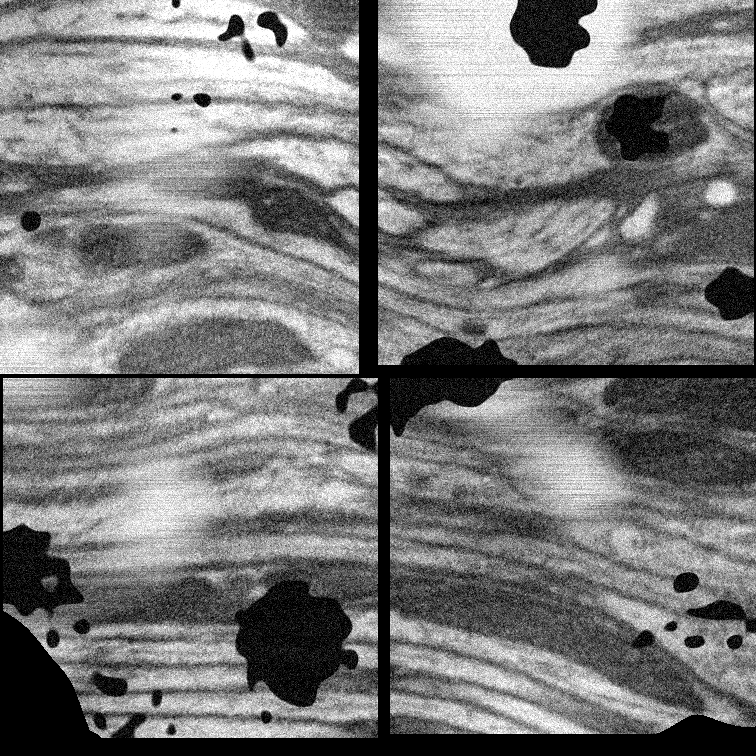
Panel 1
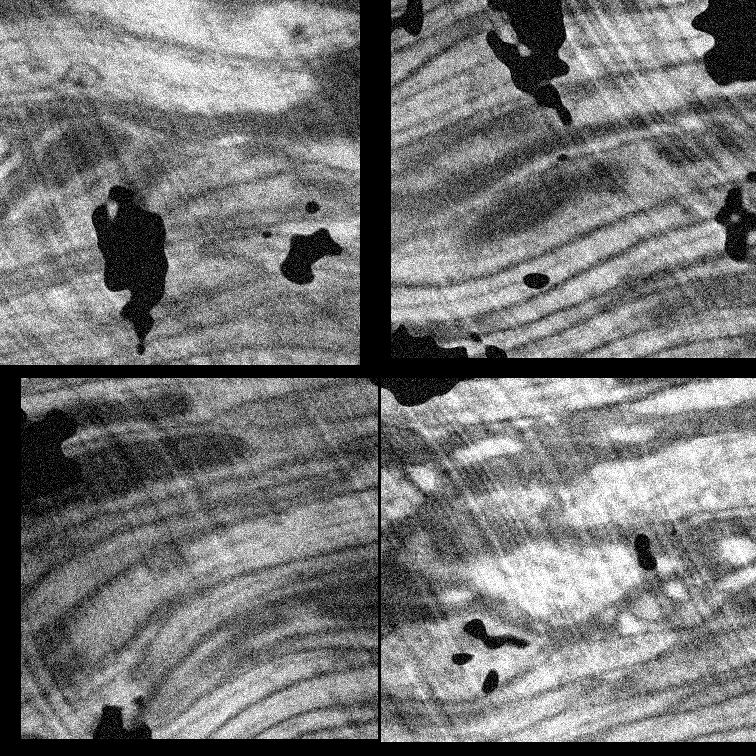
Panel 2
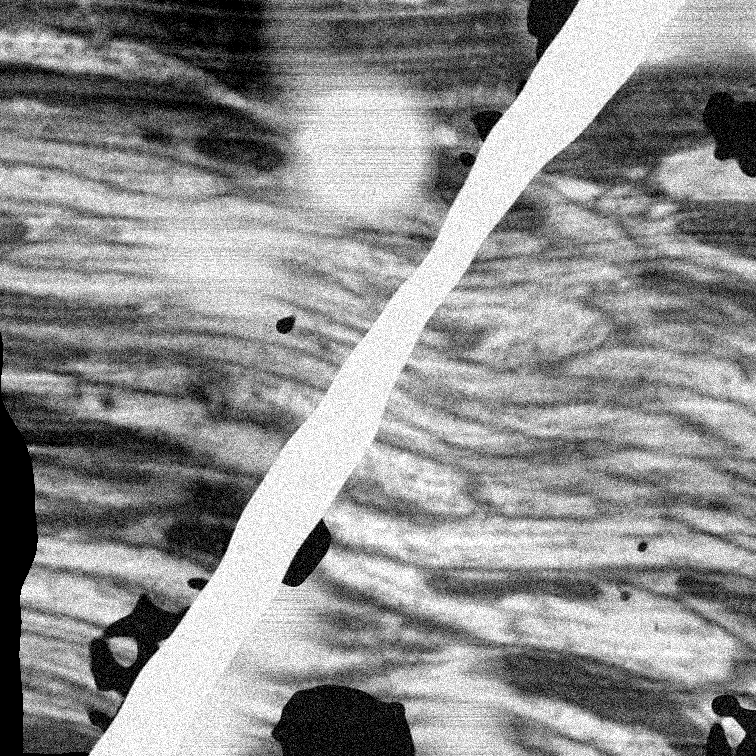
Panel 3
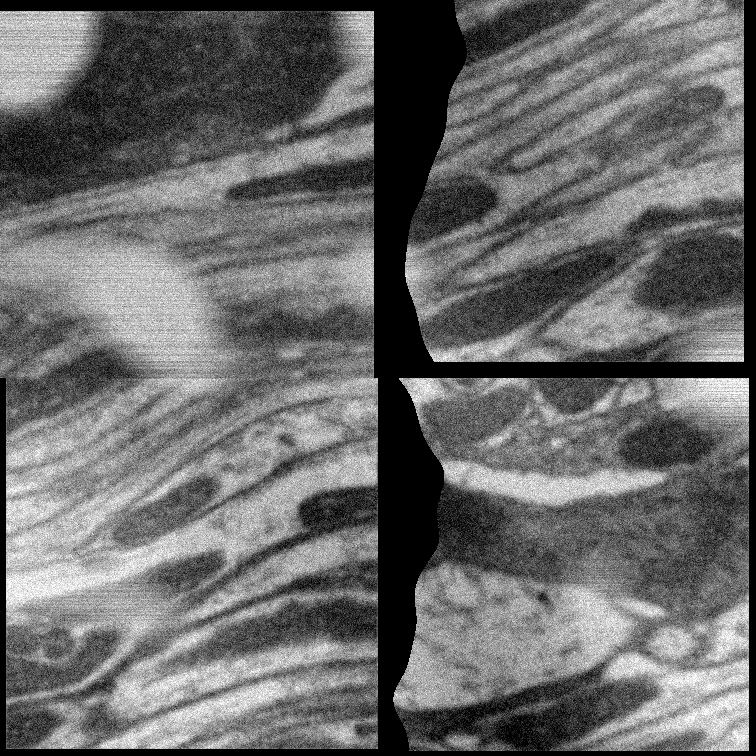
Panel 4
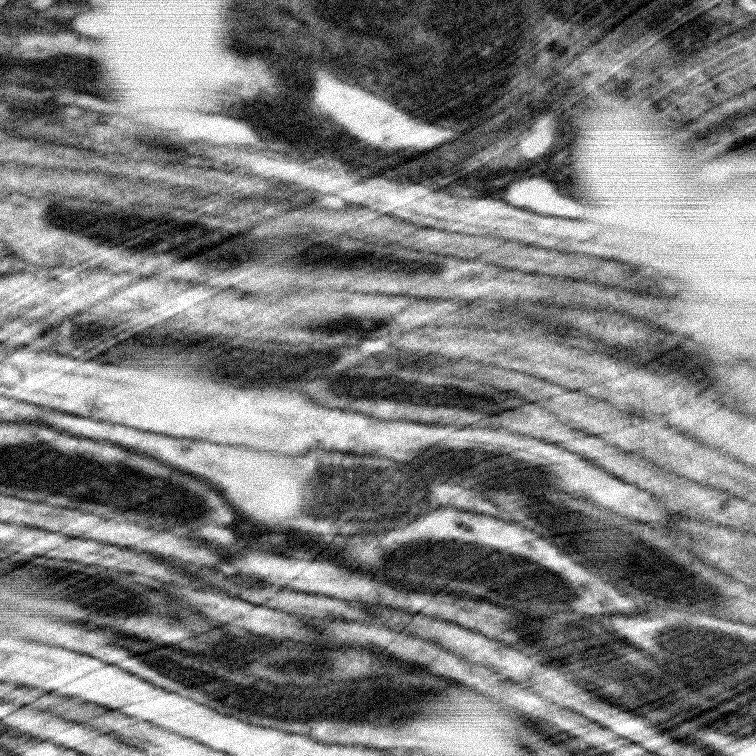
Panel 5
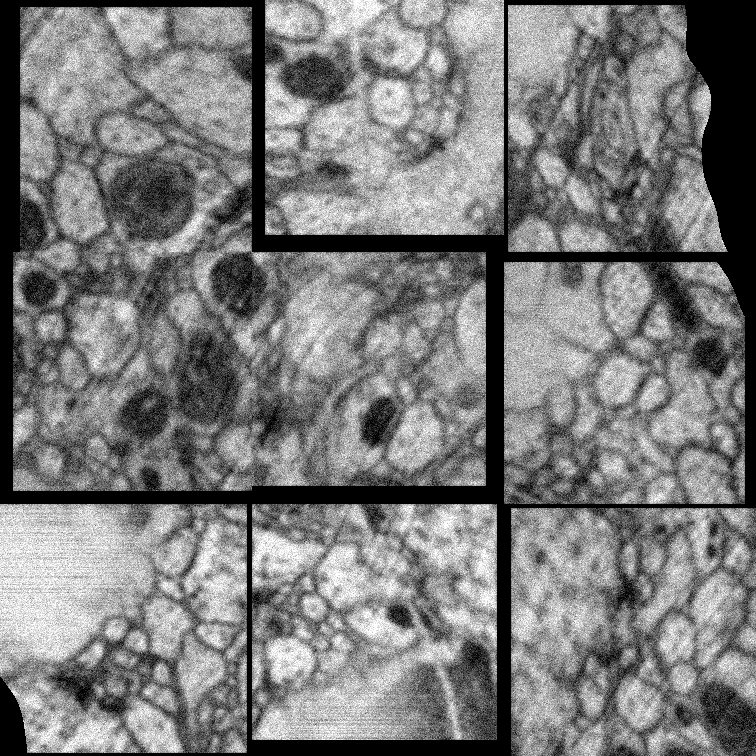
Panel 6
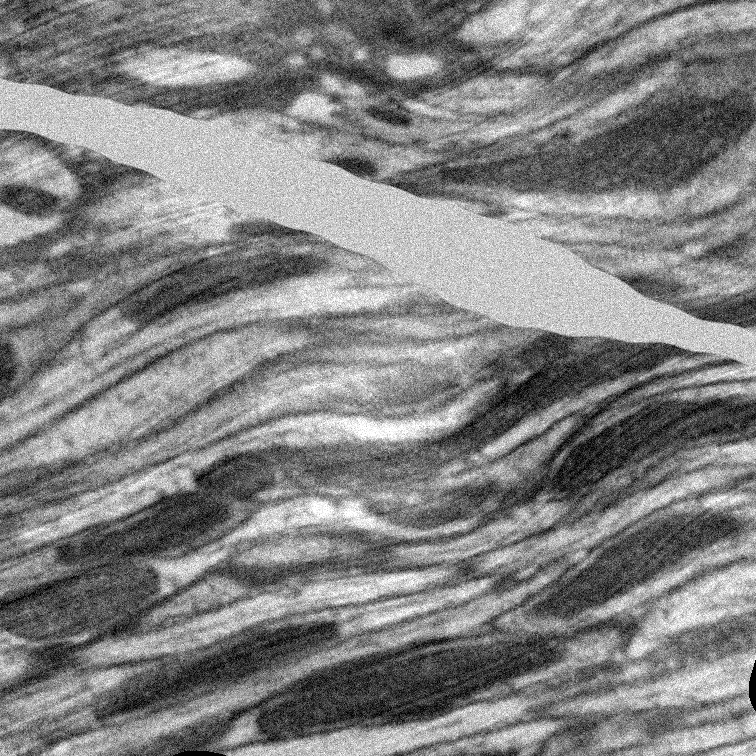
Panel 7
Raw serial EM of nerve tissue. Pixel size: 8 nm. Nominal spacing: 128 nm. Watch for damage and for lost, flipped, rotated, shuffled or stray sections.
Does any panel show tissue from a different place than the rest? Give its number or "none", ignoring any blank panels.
6

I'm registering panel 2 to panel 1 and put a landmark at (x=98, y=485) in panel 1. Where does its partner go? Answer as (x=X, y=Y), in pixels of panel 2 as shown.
(x=684, y=0)

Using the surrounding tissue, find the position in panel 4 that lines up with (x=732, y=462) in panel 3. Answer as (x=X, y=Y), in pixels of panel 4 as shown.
(x=597, y=127)

